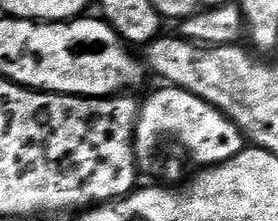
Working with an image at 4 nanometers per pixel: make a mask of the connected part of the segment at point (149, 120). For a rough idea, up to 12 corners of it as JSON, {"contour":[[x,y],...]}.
{"contour":[[156,90],[140,107],[136,160],[177,138],[197,167],[246,148],[218,108],[185,90]]}

